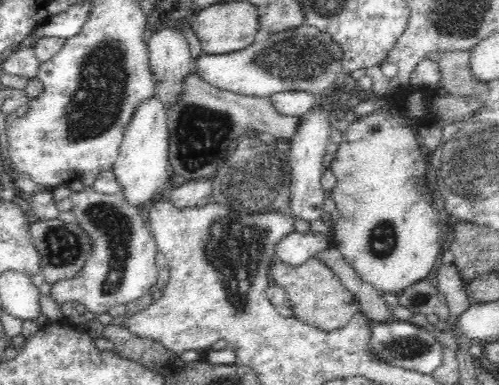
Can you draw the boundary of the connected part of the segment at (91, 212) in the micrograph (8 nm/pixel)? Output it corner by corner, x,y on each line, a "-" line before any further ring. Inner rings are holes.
92,188
74,191
69,198
76,225
92,239
92,254
78,276
52,284
51,297
59,305
78,302
97,315
146,295
157,284
159,275
156,264
159,249
148,228
146,208
129,207
121,194
101,194

